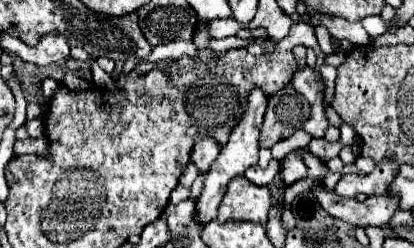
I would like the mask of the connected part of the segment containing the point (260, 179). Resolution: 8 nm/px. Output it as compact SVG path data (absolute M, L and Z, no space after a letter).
M272 158L266 168L250 166L250 168L244 172L244 176L246 176L252 184L256 184L256 186L268 186L278 172L280 172L280 162Z

